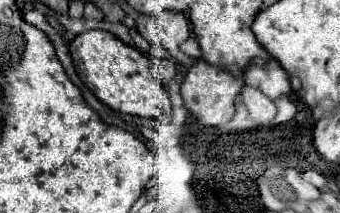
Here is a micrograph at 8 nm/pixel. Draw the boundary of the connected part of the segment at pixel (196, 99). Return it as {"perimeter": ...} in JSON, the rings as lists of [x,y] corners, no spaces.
{"perimeter":[[[196,61],[182,81],[182,99],[184,107],[196,115],[202,125],[222,125],[234,115],[234,99],[240,93],[244,79],[242,75],[232,75],[224,69],[212,67],[206,61]]]}

